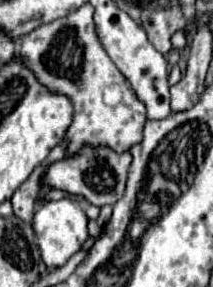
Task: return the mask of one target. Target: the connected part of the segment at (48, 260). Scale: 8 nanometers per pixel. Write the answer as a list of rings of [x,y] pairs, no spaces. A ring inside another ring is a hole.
[[[68,197],[58,199],[58,201],[48,201],[34,213],[32,227],[34,227],[38,247],[42,253],[42,261],[46,263],[46,267],[50,267],[50,269],[62,267],[76,251],[80,251],[82,243],[88,239],[86,225],[88,225],[88,217],[82,211],[80,203],[76,199],[68,199]]]

